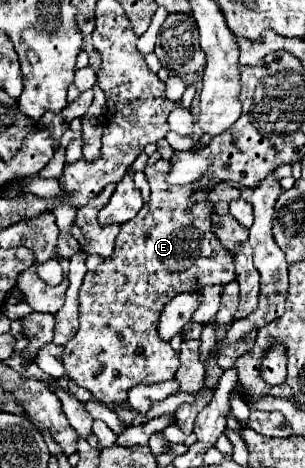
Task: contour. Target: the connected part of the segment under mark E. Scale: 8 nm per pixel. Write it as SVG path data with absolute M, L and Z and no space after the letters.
M158 160L154 166L146 166L144 174L150 182L152 196L150 202L130 222L122 224L122 230L116 238L116 248L110 258L106 258L94 272L86 272L82 288L78 292L80 304L80 328L76 336L64 346L62 362L68 376L90 390L92 396L102 404L124 404L128 388L136 384L154 384L170 380L176 372L178 354L170 344L162 342L156 332L158 312L172 296L182 292L194 292L204 288L204 284L232 282L234 280L234 262L224 246L218 244L218 238L212 234L210 216L214 212L208 200L192 204L190 196L194 194L192 186L170 186L166 182L170 162Z

